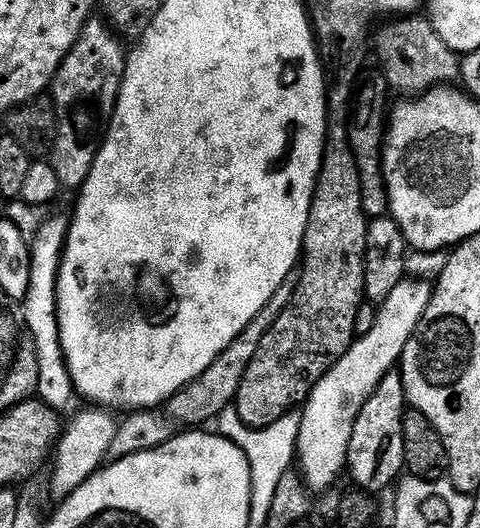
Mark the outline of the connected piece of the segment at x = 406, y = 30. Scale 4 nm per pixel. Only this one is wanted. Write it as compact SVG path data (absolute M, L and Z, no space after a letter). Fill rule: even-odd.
M396 18L385 23L383 27L375 33L374 52L375 55L376 52L380 55L380 64L384 67L382 75L388 80L389 89L396 91L397 88L404 92L400 94L423 94L441 86L455 85L461 79L461 57L454 50L450 50L450 46L446 46L442 38L438 38L438 30L434 30L434 26L426 18Z

